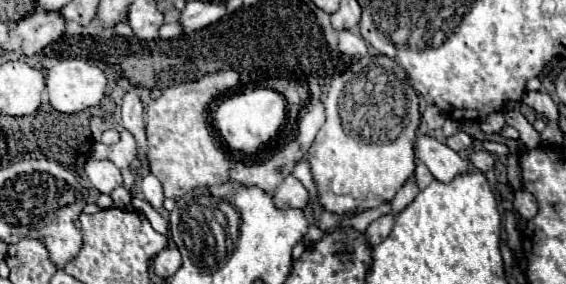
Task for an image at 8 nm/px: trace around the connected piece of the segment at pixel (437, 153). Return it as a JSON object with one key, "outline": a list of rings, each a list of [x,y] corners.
{"outline":[[[417,136],[415,152],[439,182],[451,182],[455,176],[469,170],[469,164],[463,156],[431,136]]]}

